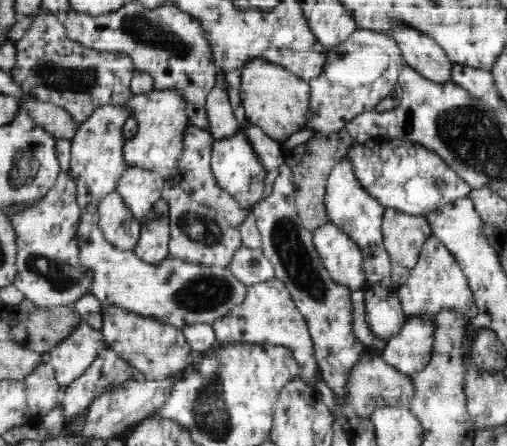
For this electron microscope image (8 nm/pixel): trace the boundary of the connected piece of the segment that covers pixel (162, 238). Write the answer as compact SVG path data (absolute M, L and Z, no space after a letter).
M160 197L160 200L154 203L150 215L144 220L146 223L141 224L140 239L134 247L134 252L143 262L149 265L160 265L165 262L169 253L169 220L166 214L166 201Z

